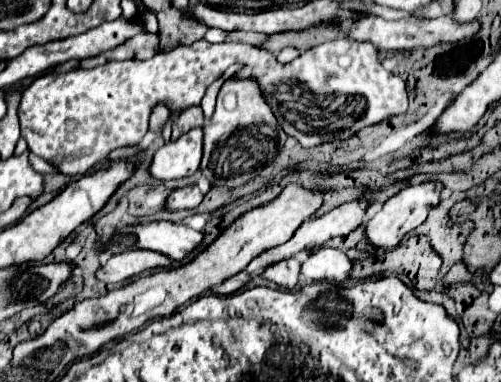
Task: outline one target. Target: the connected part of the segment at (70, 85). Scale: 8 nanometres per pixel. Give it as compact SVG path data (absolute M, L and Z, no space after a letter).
M349 38L333 40L303 52L297 60L289 64L279 64L271 52L255 48L251 44L227 44L227 42L209 44L205 40L199 40L189 48L179 46L167 54L159 52L151 60L143 60L143 62L141 60L107 62L91 70L73 70L73 72L47 74L37 78L23 92L21 98L21 106L19 106L21 136L27 140L29 150L33 154L57 166L61 174L83 176L97 162L103 162L111 150L139 144L147 132L151 108L157 102L167 104L173 112L181 112L187 106L199 106L209 84L221 78L231 64L243 64L243 68L235 74L237 78L253 76L259 80L265 92L265 100L269 102L285 134L293 136L305 148L313 148L323 142L345 140L365 126L377 124L387 116L403 114L407 110L405 82L381 66L377 48L369 42L357 42Z

